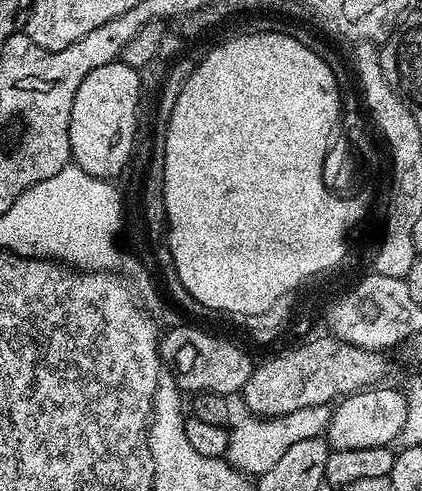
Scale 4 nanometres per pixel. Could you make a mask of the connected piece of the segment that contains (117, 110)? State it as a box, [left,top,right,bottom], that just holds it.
[70,60,140,180]

